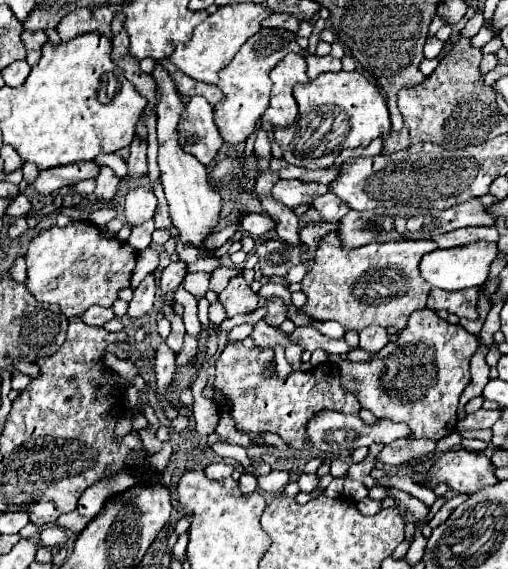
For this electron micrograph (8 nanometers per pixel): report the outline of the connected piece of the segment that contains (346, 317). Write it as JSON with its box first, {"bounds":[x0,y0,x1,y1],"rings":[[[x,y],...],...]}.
{"bounds":[301,231,435,331],"rings":[[[331,231],[319,241],[315,265],[301,281],[301,291],[307,295],[303,311],[315,321],[337,321],[347,331],[363,331],[369,325],[395,325],[403,331],[409,315],[427,303],[431,285],[419,275],[419,259],[435,249],[435,241],[401,239],[343,251]]]}

